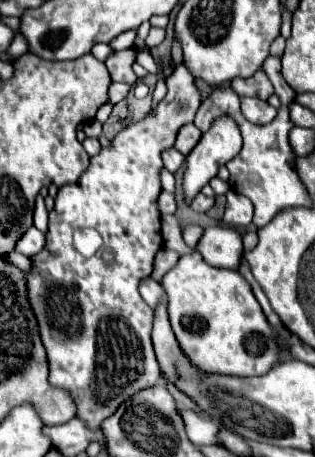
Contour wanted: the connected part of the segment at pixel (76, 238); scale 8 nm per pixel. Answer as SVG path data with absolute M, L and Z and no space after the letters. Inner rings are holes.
M183 64L177 66L167 78L167 94L155 114L149 114L119 132L113 140L113 148L103 148L93 156L87 172L77 182L59 188L55 206L49 212L45 248L39 254L29 256L33 268L27 272L27 298L35 312L47 352L49 382L73 396L77 418L89 428L99 428L123 400L143 388L153 388L161 378L151 346L153 308L145 304L137 286L141 278L151 274L153 256L163 246L157 210L157 196L161 192L159 170L163 168L161 152L173 146L175 134L183 124L193 122L199 104L195 78Z

